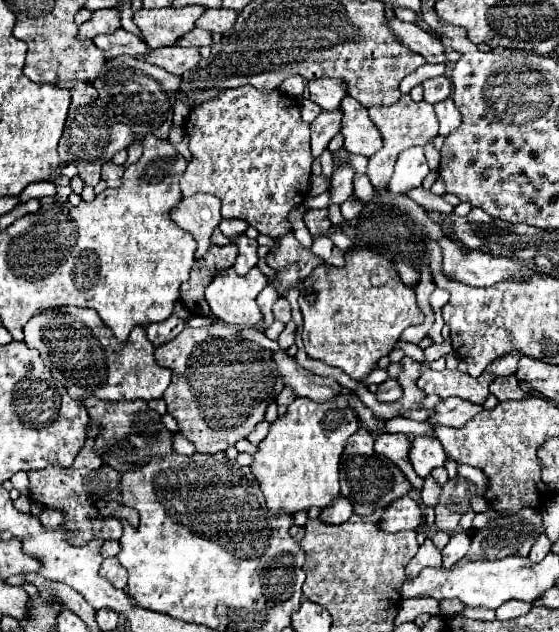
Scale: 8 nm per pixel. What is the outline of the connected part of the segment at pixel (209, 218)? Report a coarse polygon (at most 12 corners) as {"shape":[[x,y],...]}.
{"shape":[[193,194],[171,210],[173,222],[191,232],[201,258],[221,222],[221,202]]}

